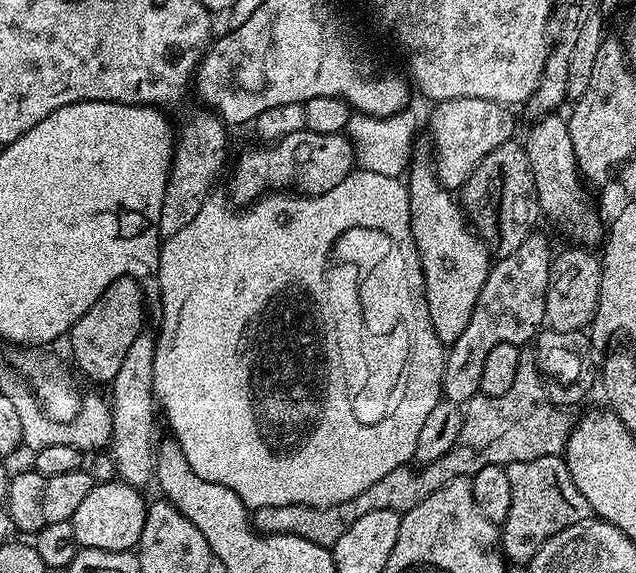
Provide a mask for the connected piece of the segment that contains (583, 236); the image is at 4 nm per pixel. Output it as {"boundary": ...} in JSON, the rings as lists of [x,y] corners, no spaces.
{"boundary":[[[559,114],[538,117],[527,132],[525,147],[529,166],[533,170],[533,182],[537,186],[539,210],[544,217],[556,220],[579,246],[595,246],[604,239],[605,224],[600,219],[596,205],[587,201],[588,189],[579,174],[577,158],[573,154],[573,138],[569,138],[569,126]]]}

